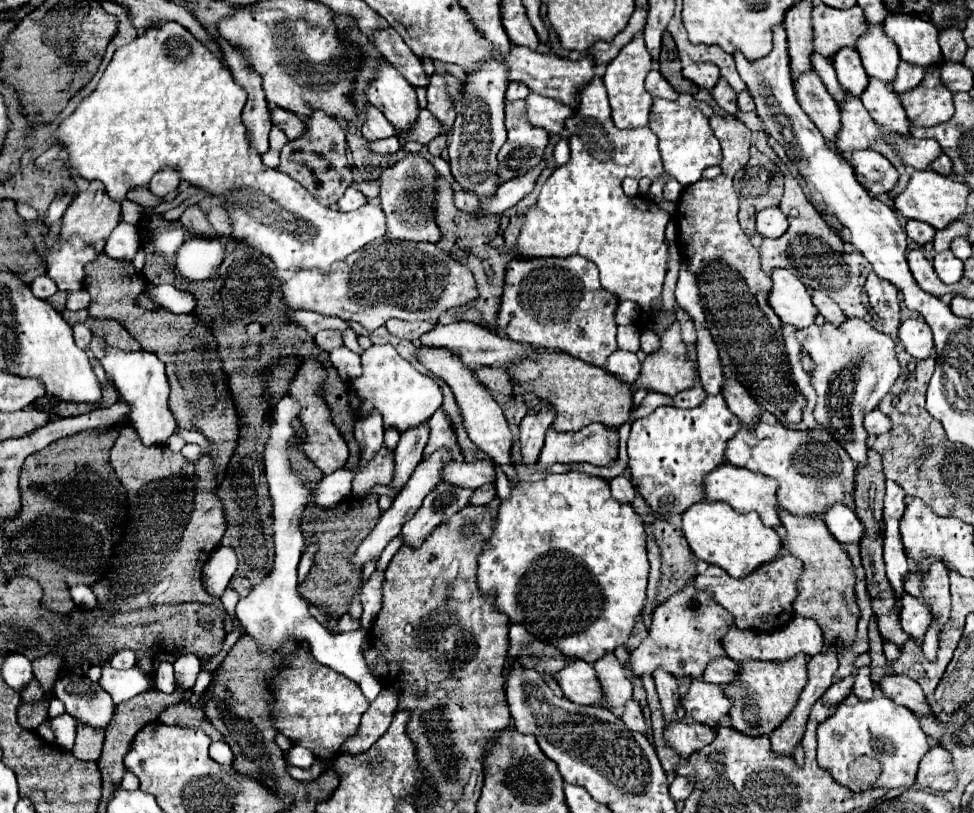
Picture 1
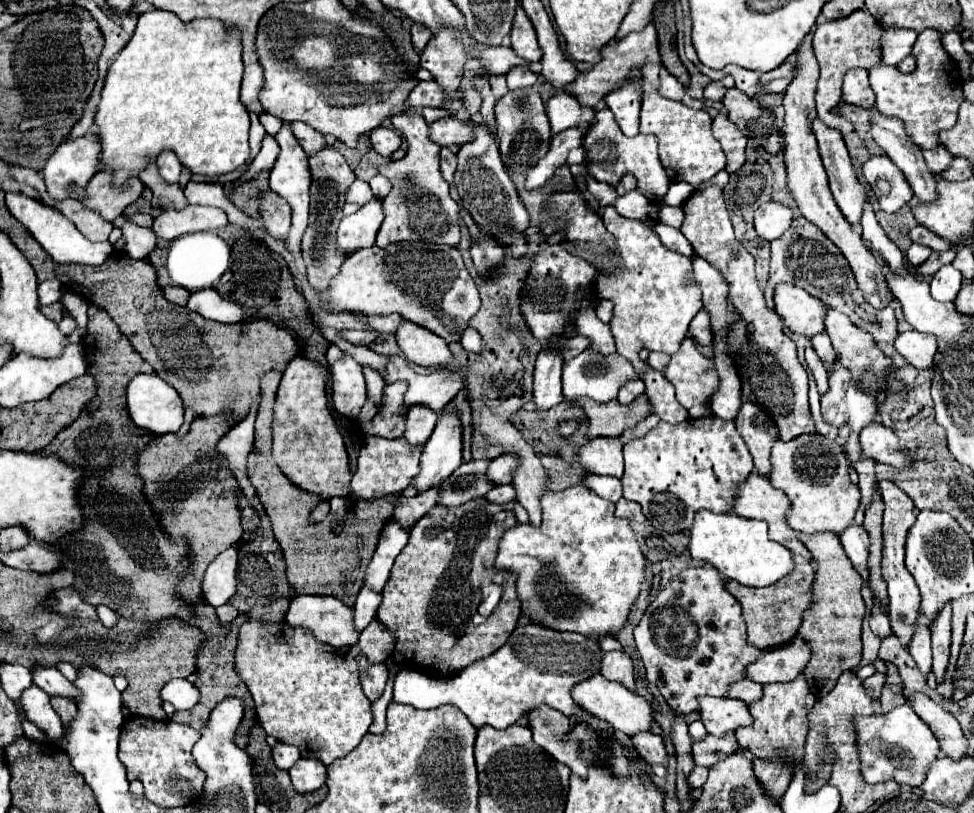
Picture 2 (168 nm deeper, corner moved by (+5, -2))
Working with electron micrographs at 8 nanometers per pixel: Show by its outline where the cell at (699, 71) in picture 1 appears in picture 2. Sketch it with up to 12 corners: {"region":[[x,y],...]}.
{"region":[[731,76],[711,82],[705,88],[705,98],[721,102],[735,86]]}

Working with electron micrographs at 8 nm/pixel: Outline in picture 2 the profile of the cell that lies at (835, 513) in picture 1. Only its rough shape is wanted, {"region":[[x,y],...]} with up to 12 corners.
{"region":[[863,526],[839,536],[849,560],[867,570],[869,536]]}

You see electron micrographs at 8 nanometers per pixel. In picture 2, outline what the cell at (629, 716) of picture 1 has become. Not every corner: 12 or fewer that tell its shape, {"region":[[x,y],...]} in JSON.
{"region":[[637,734],[631,742],[643,760],[667,766],[661,736]]}

